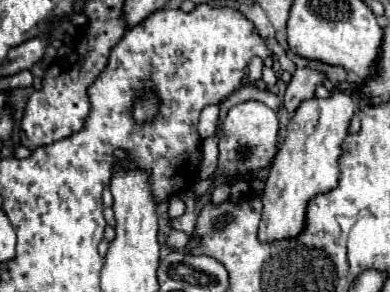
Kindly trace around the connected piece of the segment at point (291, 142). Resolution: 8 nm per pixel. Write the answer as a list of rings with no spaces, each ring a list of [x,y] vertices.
[[[340,83],[340,91],[334,91],[328,99],[304,101],[288,123],[288,135],[280,145],[274,163],[270,167],[264,193],[262,193],[262,221],[258,239],[262,243],[294,239],[304,231],[306,207],[318,193],[328,193],[338,185],[340,169],[338,157],[342,155],[342,143],[348,135],[346,127],[358,109],[358,93],[348,83]]]

